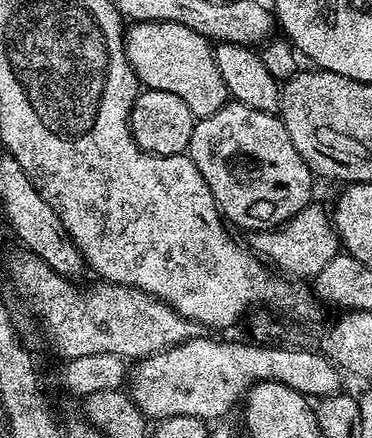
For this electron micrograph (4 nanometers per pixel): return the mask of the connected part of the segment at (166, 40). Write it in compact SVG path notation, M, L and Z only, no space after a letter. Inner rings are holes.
M174 22L133 23L124 37L124 49L137 81L145 89L178 94L190 106L193 116L209 116L229 103L228 87L222 82L222 74L218 74L213 41L202 34Z

